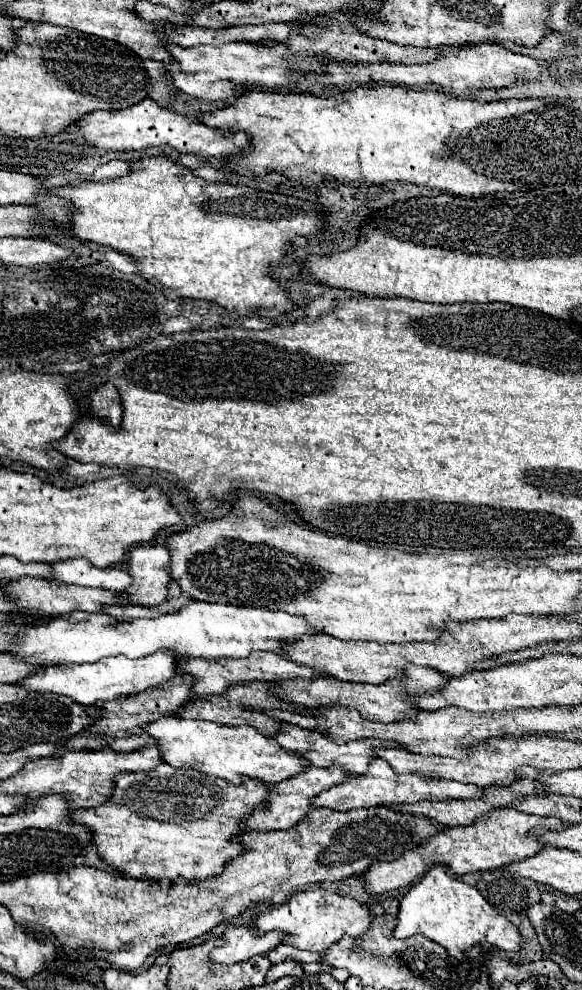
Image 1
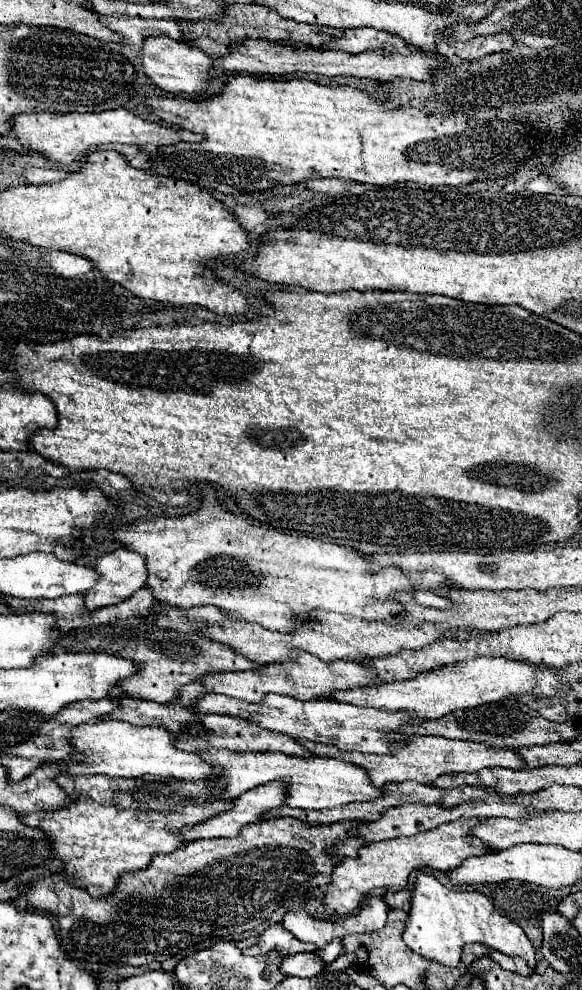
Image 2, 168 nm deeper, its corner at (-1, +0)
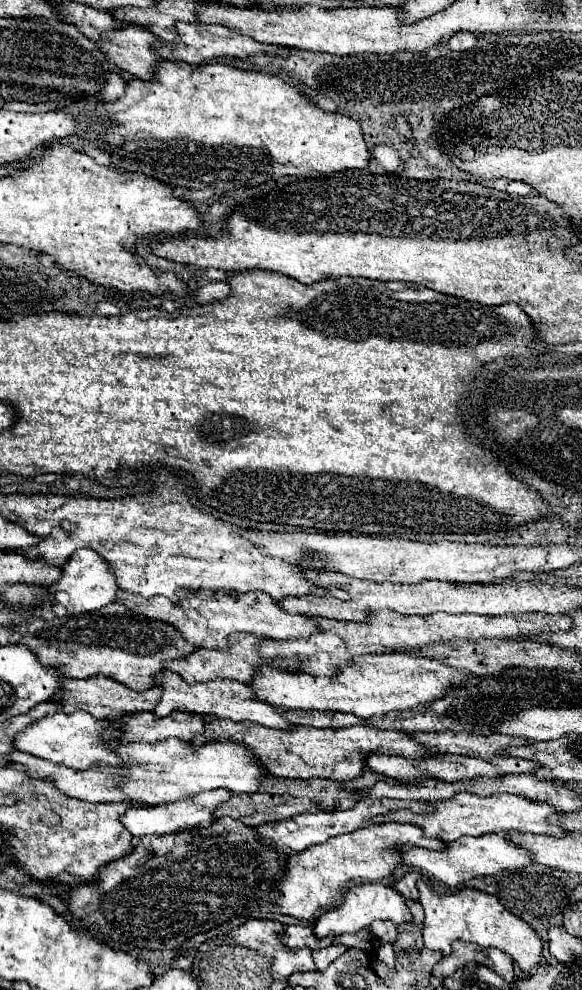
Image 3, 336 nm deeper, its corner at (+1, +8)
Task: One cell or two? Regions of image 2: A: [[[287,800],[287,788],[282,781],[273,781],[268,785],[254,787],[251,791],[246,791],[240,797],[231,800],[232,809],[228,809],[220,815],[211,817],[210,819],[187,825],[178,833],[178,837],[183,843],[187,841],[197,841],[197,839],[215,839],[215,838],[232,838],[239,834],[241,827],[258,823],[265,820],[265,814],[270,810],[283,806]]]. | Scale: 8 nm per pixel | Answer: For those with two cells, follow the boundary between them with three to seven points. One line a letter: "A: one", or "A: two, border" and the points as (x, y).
A: one

